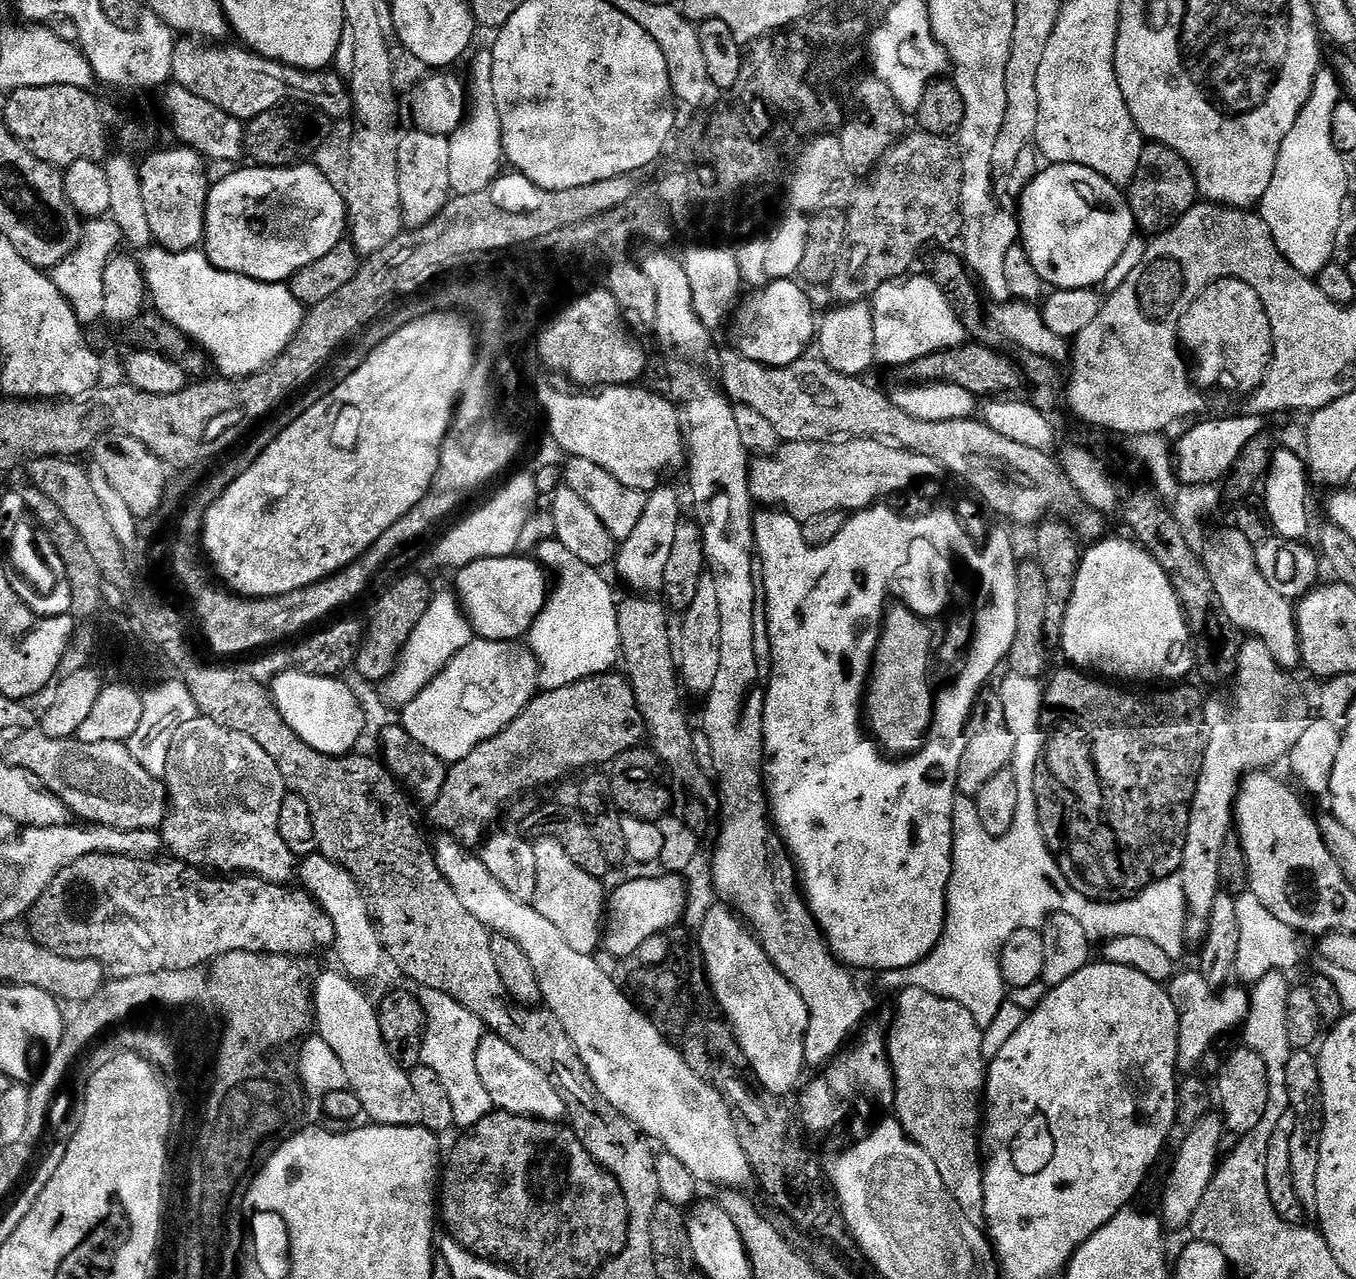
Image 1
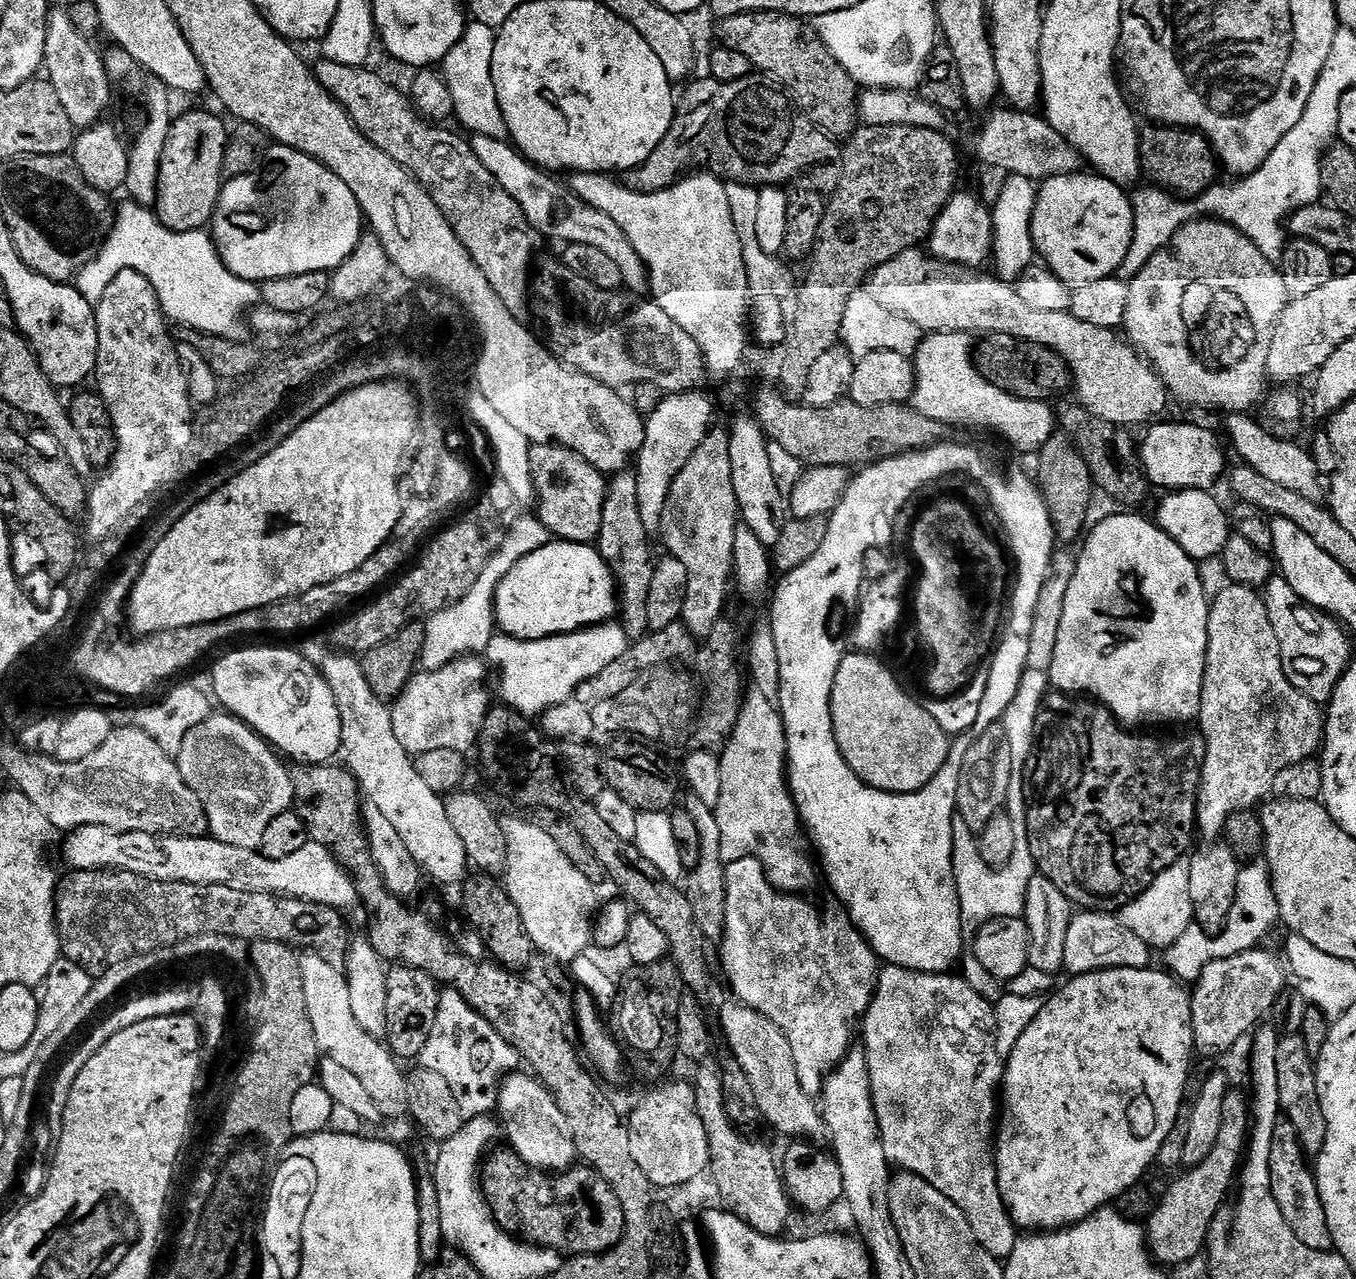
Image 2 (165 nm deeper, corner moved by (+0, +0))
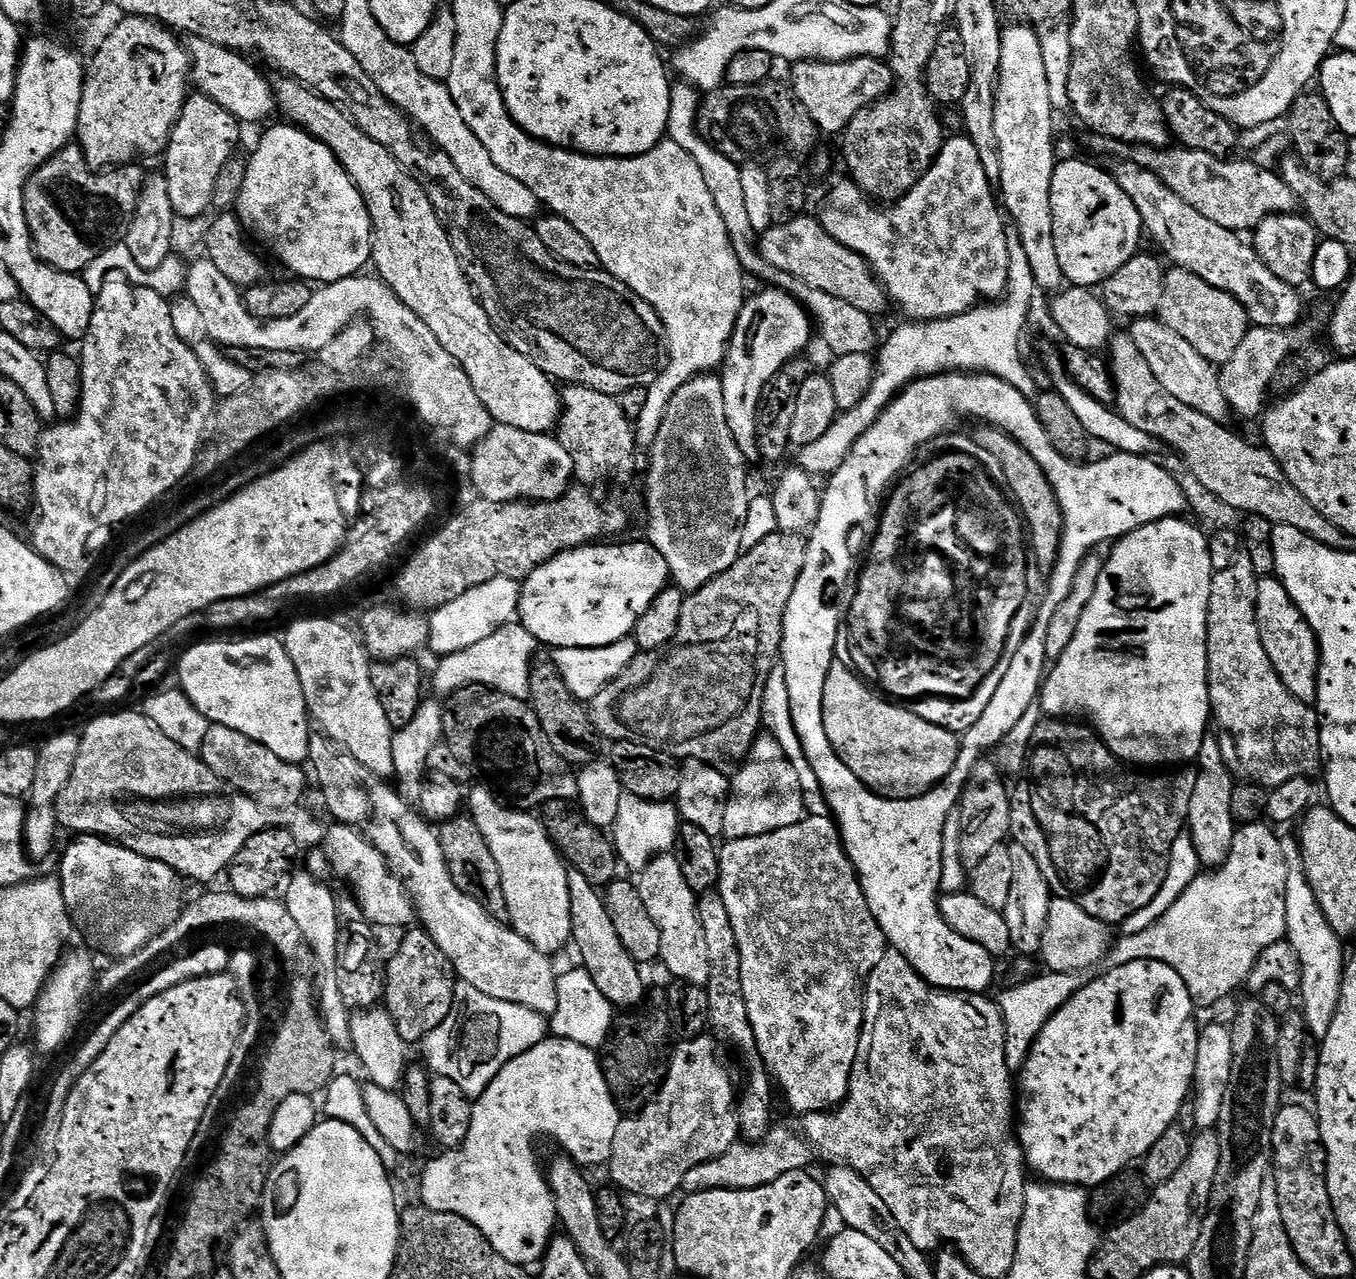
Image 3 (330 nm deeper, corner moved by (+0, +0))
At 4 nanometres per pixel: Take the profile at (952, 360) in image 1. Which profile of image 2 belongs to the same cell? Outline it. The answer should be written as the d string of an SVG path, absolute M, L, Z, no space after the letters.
M994 334L981 339L974 352L976 368L998 390L1006 390L1006 394L1017 396L1023 400L1043 400L1045 402L1055 401L1055 396L1060 396L1064 391L1073 387L1072 371L1066 366L1066 362L1054 350L1046 346L1038 346L1038 342L1026 342L1018 338L1010 338L1010 334Z

